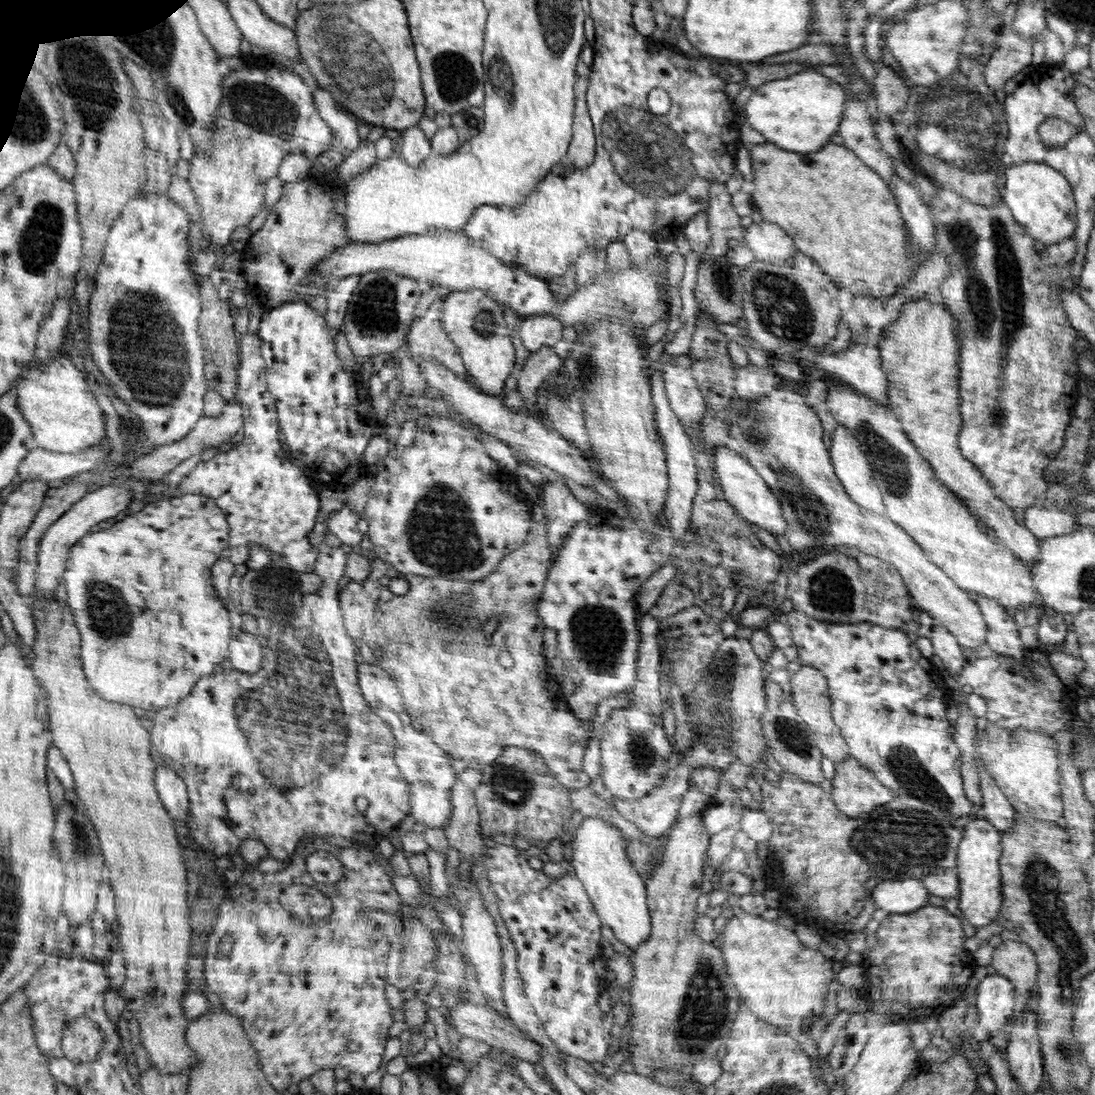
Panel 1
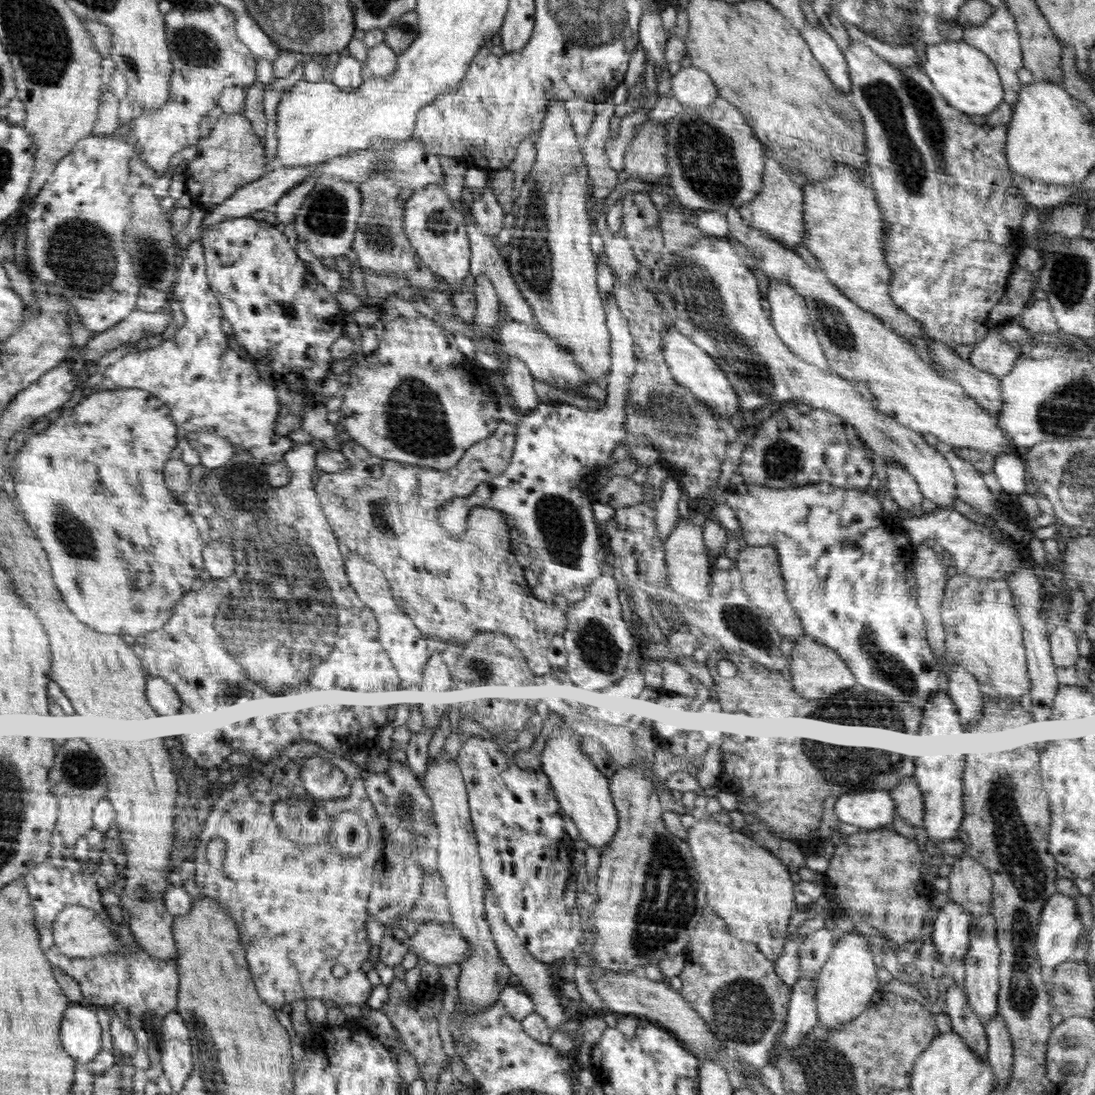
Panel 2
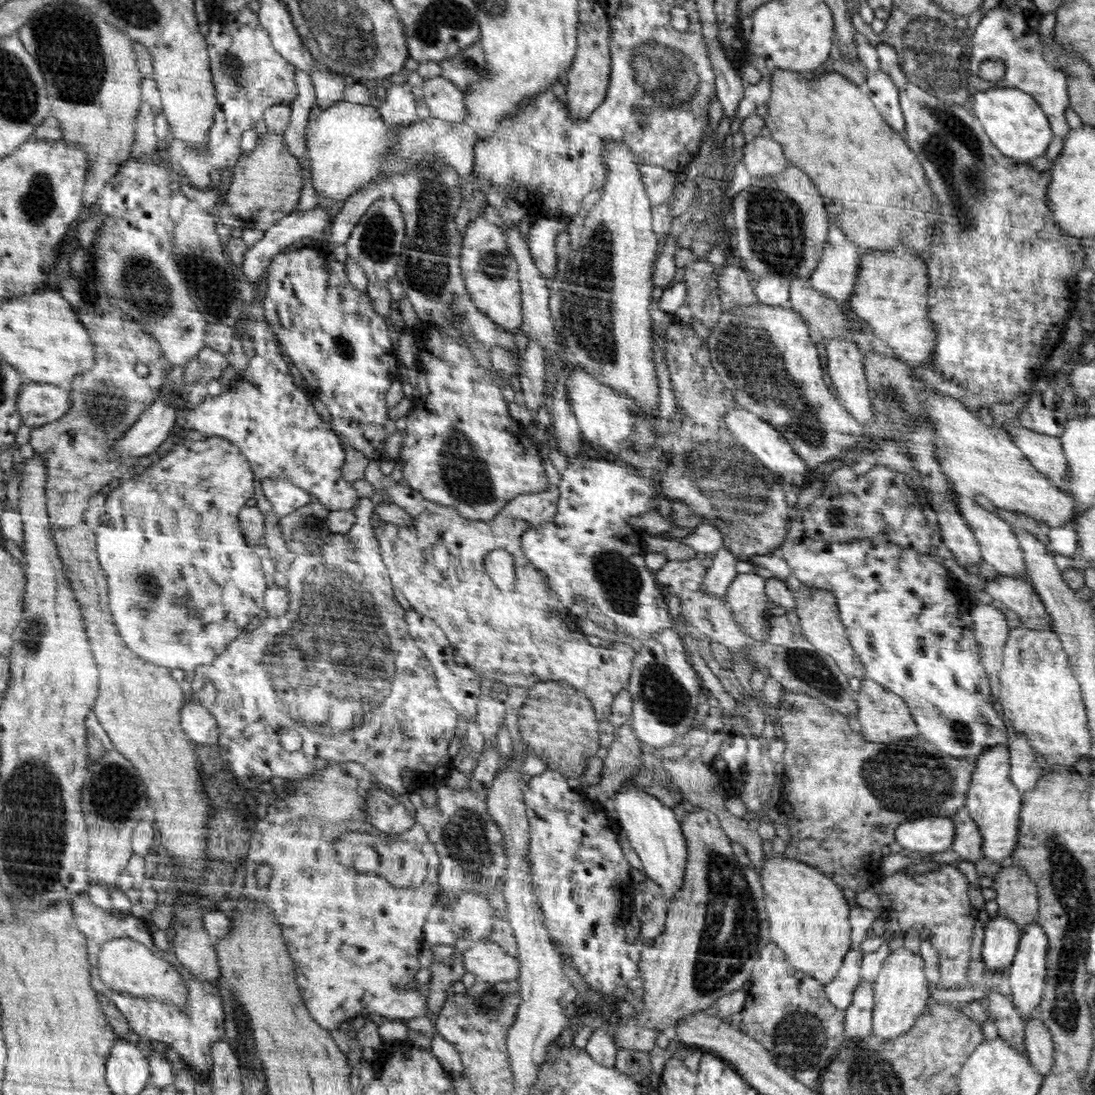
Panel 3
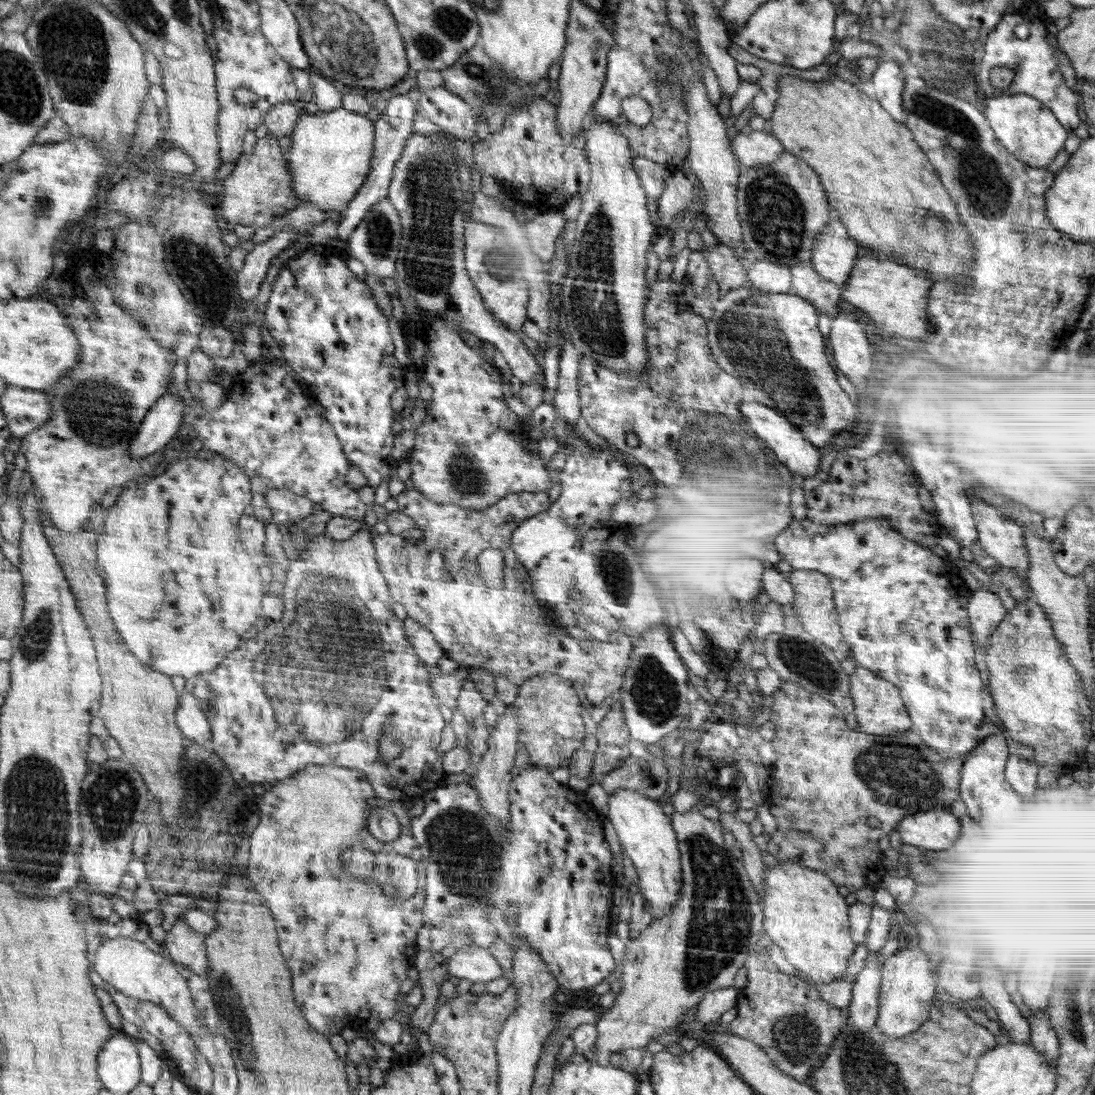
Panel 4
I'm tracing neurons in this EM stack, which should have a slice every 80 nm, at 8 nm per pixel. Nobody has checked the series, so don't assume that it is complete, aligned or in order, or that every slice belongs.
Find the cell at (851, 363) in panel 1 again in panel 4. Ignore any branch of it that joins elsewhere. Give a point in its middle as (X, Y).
(835, 254)

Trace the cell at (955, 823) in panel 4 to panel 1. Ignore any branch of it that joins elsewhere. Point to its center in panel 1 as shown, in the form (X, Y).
(903, 896)

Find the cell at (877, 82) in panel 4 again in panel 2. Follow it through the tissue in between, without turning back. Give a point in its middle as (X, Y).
(825, 50)

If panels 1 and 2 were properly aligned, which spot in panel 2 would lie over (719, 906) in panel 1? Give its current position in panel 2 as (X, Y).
(677, 803)

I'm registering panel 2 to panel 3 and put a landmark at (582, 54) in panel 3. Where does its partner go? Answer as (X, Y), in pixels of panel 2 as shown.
(511, 1)

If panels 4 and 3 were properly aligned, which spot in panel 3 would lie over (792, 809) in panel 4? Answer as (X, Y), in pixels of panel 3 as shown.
(801, 817)

